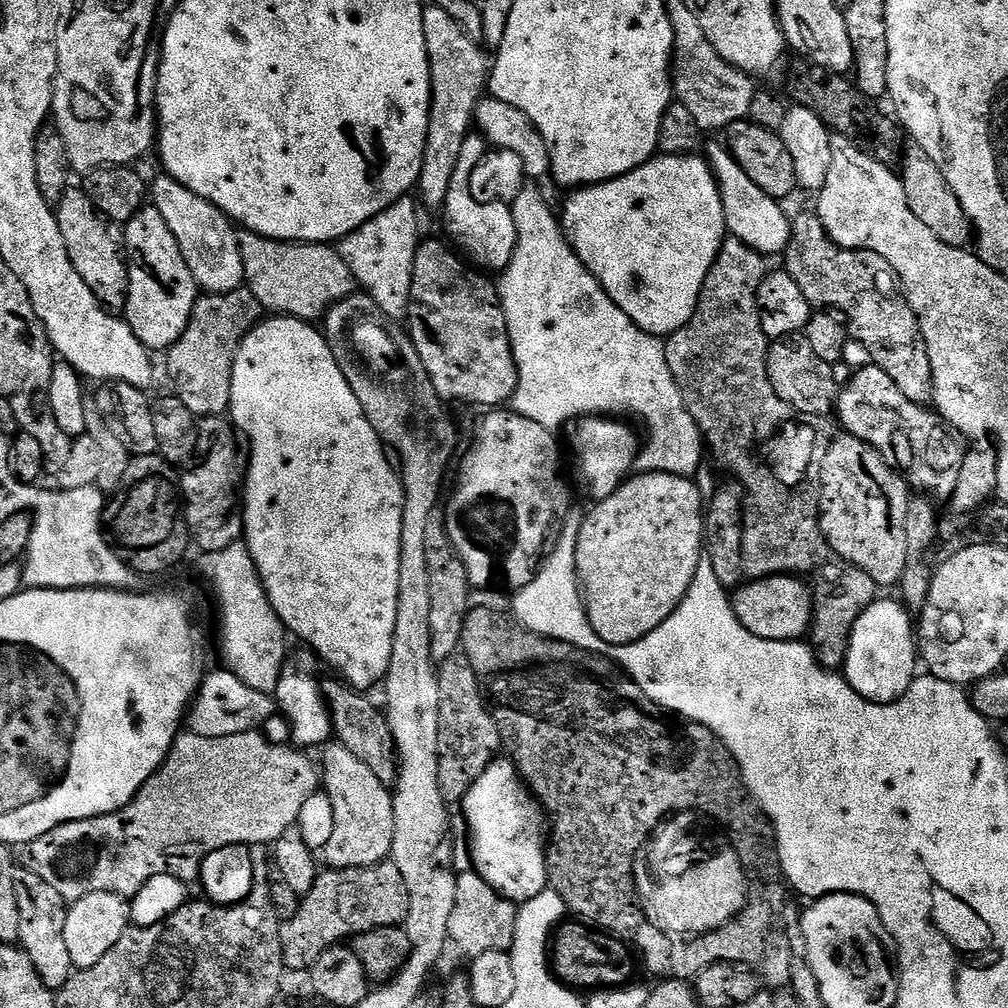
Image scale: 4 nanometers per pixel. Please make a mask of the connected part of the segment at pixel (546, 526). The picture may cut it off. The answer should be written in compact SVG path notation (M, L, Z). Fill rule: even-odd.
M492 410L485 416L488 417L476 428L472 449L460 464L460 477L448 505L447 500L443 505L442 519L458 558L466 566L468 583L473 589L519 590L535 578L550 544L548 531L564 521L574 501L560 473L560 448L552 437L553 429L538 426L538 422L520 416L515 410Z

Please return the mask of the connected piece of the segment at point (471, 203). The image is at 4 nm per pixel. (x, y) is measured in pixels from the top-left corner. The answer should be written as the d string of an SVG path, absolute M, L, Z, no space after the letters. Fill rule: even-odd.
M471 132L464 140L452 180L442 207L447 234L464 250L463 255L479 269L504 271L513 257L517 244L517 230L511 207L505 202L486 203L472 193L472 174L488 152L488 143L478 132Z

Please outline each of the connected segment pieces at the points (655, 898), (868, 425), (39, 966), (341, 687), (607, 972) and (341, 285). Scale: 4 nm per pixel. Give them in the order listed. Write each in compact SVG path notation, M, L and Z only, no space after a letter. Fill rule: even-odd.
M718 850L716 860L692 872L682 872L680 862L673 861L673 869L665 885L658 885L651 877L648 878L637 877L634 882L636 894L644 894L640 904L645 907L645 917L657 929L672 936L693 936L724 922L738 910L744 894L744 878L736 852L731 850Z
M870 363L865 368L855 369L852 379L839 389L834 412L837 417L840 415L840 424L844 427L841 429L847 435L856 436L871 446L917 493L947 501L951 499L956 488L967 449L965 443L954 433L952 425L947 424L939 412L935 410L927 412L928 410L927 407L915 404L913 400L906 398L906 394L902 394L894 378L890 378L886 370Z
M17 871L14 886L18 902L19 947L24 949L30 962L34 962L34 970L38 970L46 987L53 990L64 988L74 971L70 954L66 951L66 934L64 933L69 905L62 898L62 894L58 894L54 886L42 882L38 874Z
M334 678L328 681L325 679L321 683L321 689L324 701L328 705L333 735L337 743L350 750L360 763L368 766L382 784L389 788L393 787L398 775L398 757L387 715L364 697L367 695L352 689L341 679Z
M583 922L568 923L561 923L555 929L550 944L550 968L557 980L573 990L603 990L624 986L631 981L628 979L632 976L633 953L621 941Z
M244 230L238 235L238 246L240 247L240 253L242 254L242 266L244 267L244 284L247 291L251 292L254 298L258 298L261 309L265 313L275 314L278 316L293 316L296 320L306 320L309 322L316 322L316 319L327 317L328 309L334 304L347 301L348 296L352 291L357 291L358 285L356 279L352 276L350 266L346 266L346 262L340 257L339 251L335 247L326 244L294 244L286 240L271 240L265 236L259 236L253 232Z

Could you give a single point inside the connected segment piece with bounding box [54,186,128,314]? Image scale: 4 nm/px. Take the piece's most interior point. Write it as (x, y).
(96, 245)

